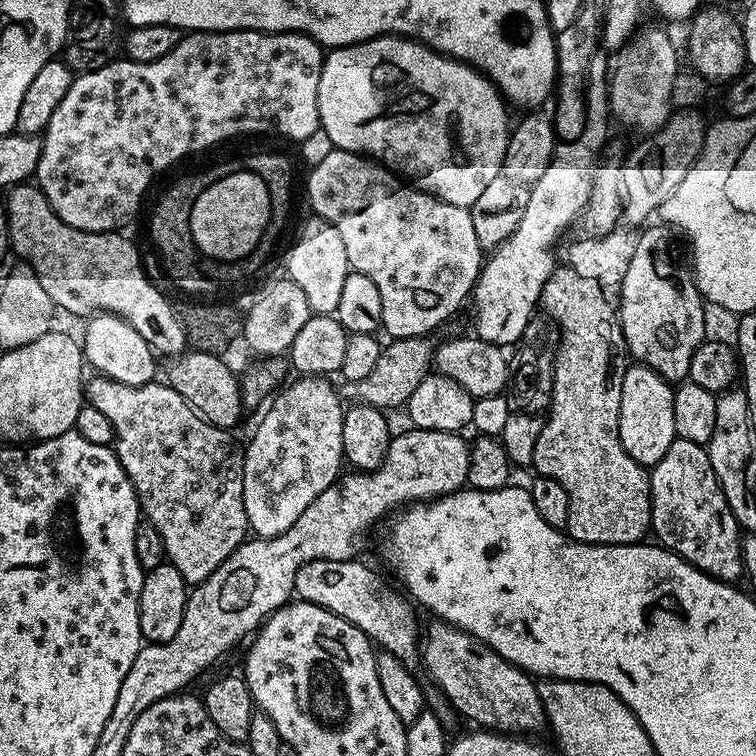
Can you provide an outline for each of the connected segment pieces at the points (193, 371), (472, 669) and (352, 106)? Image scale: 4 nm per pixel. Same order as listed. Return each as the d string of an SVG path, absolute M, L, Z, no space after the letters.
M185 350L167 361L166 382L171 388L178 390L182 398L186 398L191 408L195 408L214 426L232 430L239 422L240 415L246 411L246 405L242 395L241 381L232 373L231 366L224 359L223 355L214 352Z
M441 620L431 621L432 624L425 627L422 636L421 647L421 661L425 664L431 678L436 682L435 687L441 692L441 695L448 701L449 705L453 708L453 711L461 712L468 720L473 720L473 725L479 726L484 730L491 730L494 732L502 732L505 734L536 734L540 727L545 727L546 717L544 715L544 707L542 706L542 698L538 694L536 689L537 681L533 679L527 672L523 672L518 666L514 666L510 662L506 662L506 658L502 658L497 652L495 652L490 645L486 642L482 642L478 638L474 638L469 632L463 632L460 628L454 627L452 624L447 624Z
M376 36L354 46L331 49L318 78L320 127L330 134L333 148L369 157L412 187L466 209L502 175L510 131L504 104L500 89L484 73L407 36Z

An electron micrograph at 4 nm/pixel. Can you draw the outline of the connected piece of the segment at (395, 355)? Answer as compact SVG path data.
M411 336L410 338L389 339L381 347L378 354L378 363L374 366L374 371L366 378L345 383L342 388L342 396L345 401L358 404L369 404L381 410L388 408L403 409L408 403L410 394L418 390L418 382L422 382L424 377L429 375L430 365L434 360L434 344L431 339L422 336Z

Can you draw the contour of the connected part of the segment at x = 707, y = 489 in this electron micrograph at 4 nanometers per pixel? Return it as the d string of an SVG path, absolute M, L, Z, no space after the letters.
M677 438L666 450L666 454L658 463L651 465L652 481L652 527L656 532L655 539L663 547L677 552L683 560L690 562L700 571L712 576L715 580L736 582L745 575L744 550L742 547L742 529L736 523L734 514L726 502L726 494L722 494L722 486L714 474L714 466L710 466L710 458L705 445L695 444L689 440Z

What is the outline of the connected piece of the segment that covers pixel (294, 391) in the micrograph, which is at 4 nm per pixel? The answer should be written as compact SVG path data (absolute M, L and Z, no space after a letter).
M303 376L297 377L292 384L285 385L267 405L268 410L265 412L262 420L259 422L252 440L248 446L244 448L244 464L243 464L243 508L246 510L246 516L249 529L261 539L268 539L284 533L293 525L294 522L301 517L302 511L306 510L306 506L322 494L322 490L326 490L334 481L339 479L341 466L344 466L344 447L342 446L342 422L344 421L344 404L339 391L330 384L332 383L327 377L322 376Z

